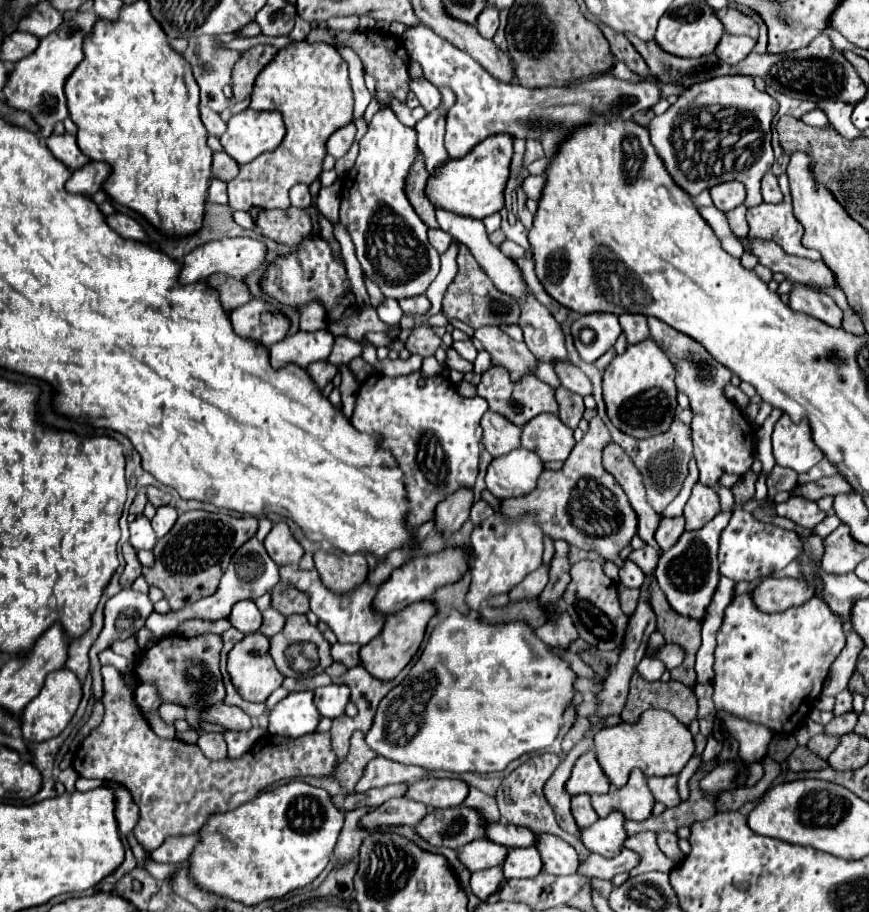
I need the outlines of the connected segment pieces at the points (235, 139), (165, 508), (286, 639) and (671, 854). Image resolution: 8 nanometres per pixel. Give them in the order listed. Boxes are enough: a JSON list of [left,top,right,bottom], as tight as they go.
[[220,107,286,165],[152,505,178,537],[270,615,334,677],[658,833,684,863]]

